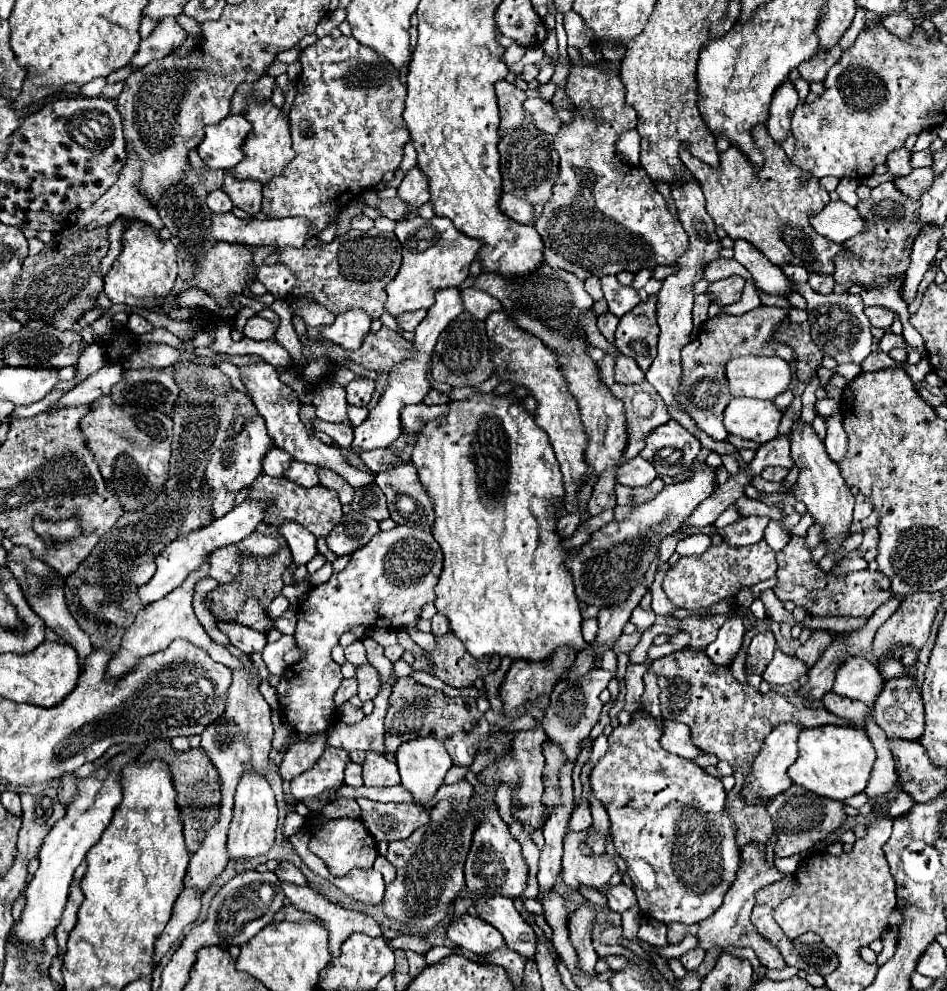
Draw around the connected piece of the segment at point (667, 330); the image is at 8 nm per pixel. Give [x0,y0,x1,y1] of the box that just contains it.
[645,178,721,410]

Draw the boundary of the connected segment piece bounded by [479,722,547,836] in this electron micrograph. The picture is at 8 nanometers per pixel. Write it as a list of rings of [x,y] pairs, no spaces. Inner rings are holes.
[[[537,722],[537,728],[535,730],[521,730],[517,732],[515,740],[513,740],[513,754],[505,760],[501,760],[497,764],[497,770],[495,766],[487,772],[483,772],[479,778],[483,780],[495,780],[495,776],[503,782],[509,784],[511,792],[515,792],[515,798],[519,800],[521,806],[511,806],[511,816],[517,824],[521,824],[523,832],[527,832],[529,836],[533,836],[533,832],[537,830],[543,830],[545,826],[545,804],[543,804],[543,792],[545,792],[545,786],[543,786],[543,766],[545,766],[545,756],[543,756],[543,744],[545,744],[547,736],[541,728],[541,722]]]

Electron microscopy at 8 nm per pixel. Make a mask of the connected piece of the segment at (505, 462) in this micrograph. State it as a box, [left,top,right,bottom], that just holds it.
[411,394,587,662]

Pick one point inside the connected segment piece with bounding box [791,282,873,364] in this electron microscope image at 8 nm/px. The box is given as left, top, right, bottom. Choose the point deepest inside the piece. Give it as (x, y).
(839, 326)

